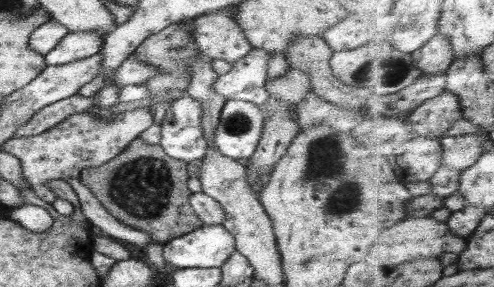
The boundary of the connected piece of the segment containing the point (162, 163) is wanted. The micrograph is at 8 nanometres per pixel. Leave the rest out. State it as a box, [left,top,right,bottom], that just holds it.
[80,138,203,244]

